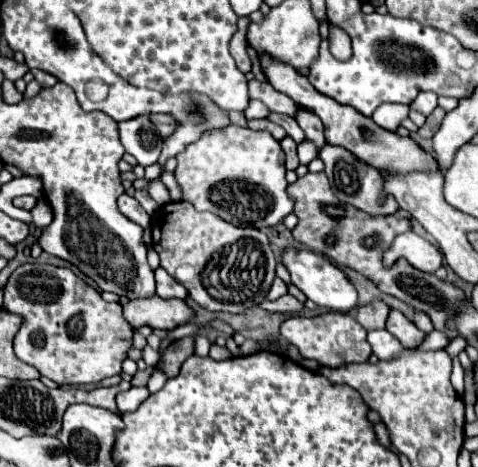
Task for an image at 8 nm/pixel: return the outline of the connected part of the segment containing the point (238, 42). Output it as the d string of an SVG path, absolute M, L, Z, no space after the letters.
M239 17L239 29L235 31L235 35L231 39L231 47L229 47L239 71L243 71L243 73L251 71L251 59L247 53L247 39L245 39L249 25L251 25L249 17Z

